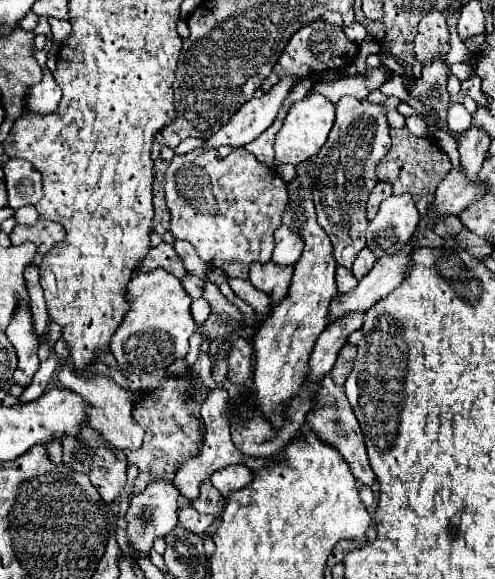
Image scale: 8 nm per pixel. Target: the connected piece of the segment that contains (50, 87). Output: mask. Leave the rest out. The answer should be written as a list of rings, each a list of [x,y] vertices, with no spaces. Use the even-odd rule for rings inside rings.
[[[44,68],[42,82],[30,86],[26,92],[26,106],[28,106],[30,114],[46,116],[58,108],[60,98],[62,98],[62,92],[60,92],[58,84],[54,82],[52,72],[48,68]]]

